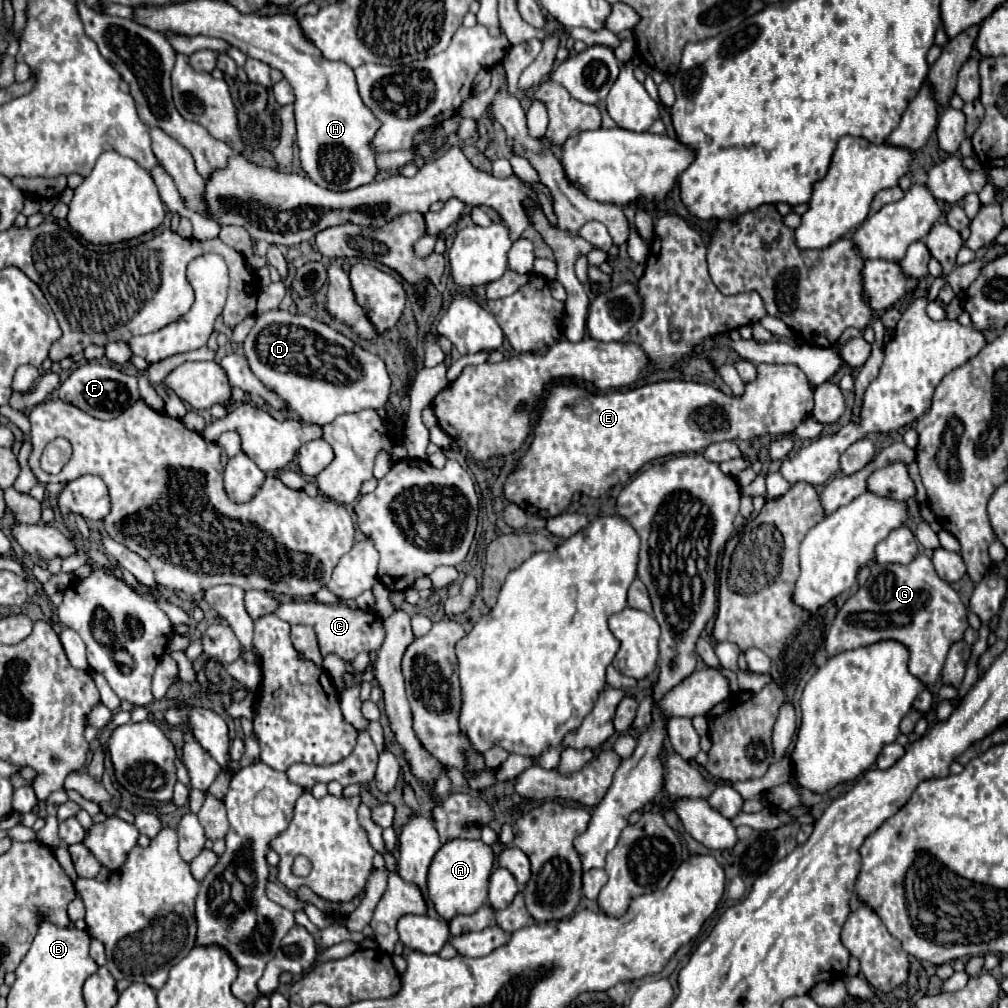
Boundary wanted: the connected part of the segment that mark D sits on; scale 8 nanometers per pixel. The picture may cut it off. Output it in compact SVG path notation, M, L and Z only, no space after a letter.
M270 310L258 316L254 328L244 340L244 354L256 378L276 390L288 402L288 408L294 410L306 424L324 426L346 412L360 412L366 408L382 410L390 400L390 376L386 372L386 364L378 356L366 352L340 332L310 316L290 314L284 310Z

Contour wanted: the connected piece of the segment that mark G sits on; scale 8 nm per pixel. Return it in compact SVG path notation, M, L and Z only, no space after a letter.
M918 554L914 558L914 562L910 562L908 566L872 564L872 574L866 580L866 584L862 588L858 588L858 592L844 602L844 606L838 610L838 614L834 618L830 632L826 636L826 656L832 658L836 654L842 654L844 650L856 650L860 646L870 646L872 642L896 640L896 642L904 644L910 652L910 660L908 660L910 674L920 678L920 682L924 686L932 686L940 678L950 644L962 640L962 634L966 632L966 628L968 628L968 610L962 604L960 596L952 590L952 586L948 582L944 582L936 574L932 560L924 554Z

